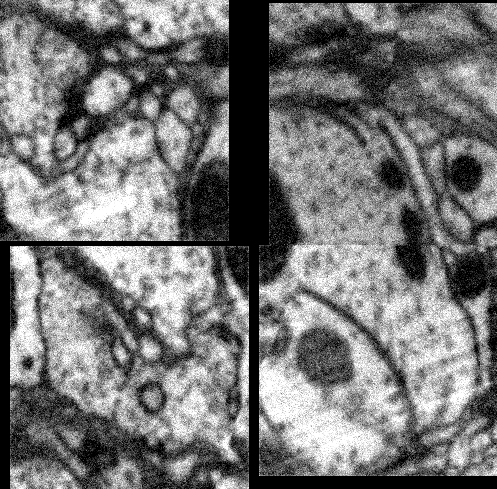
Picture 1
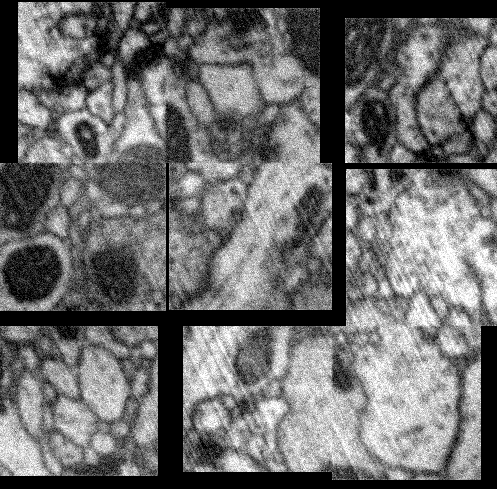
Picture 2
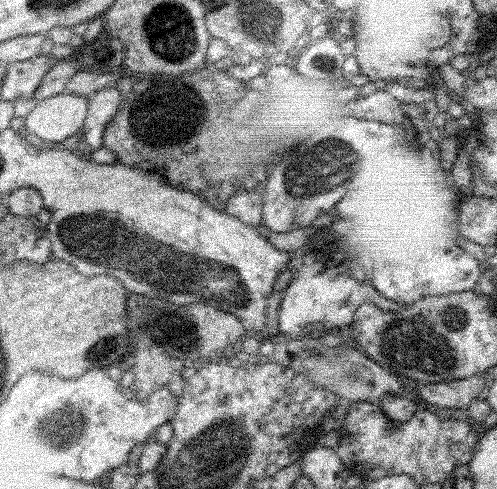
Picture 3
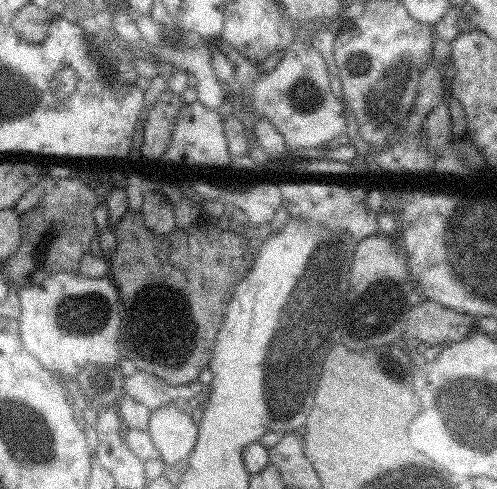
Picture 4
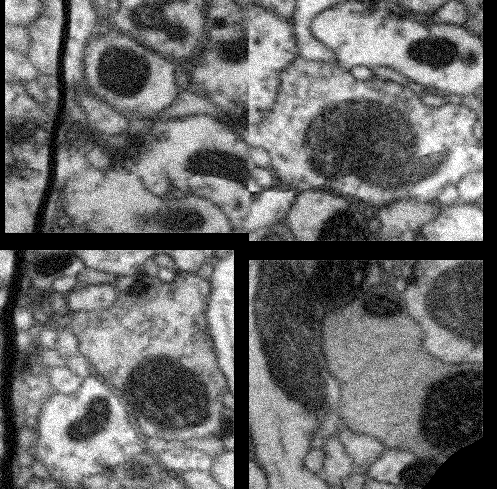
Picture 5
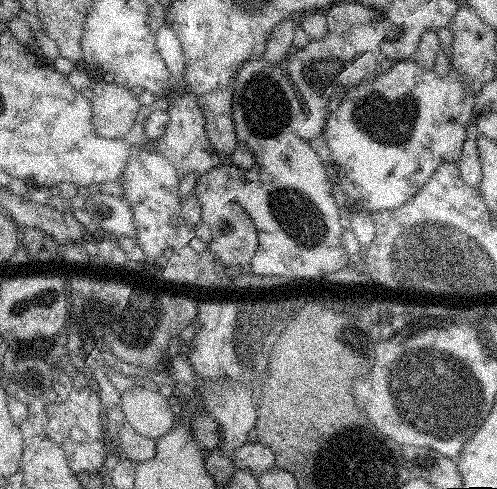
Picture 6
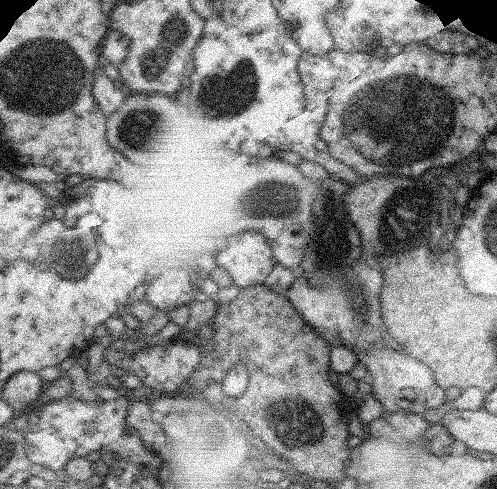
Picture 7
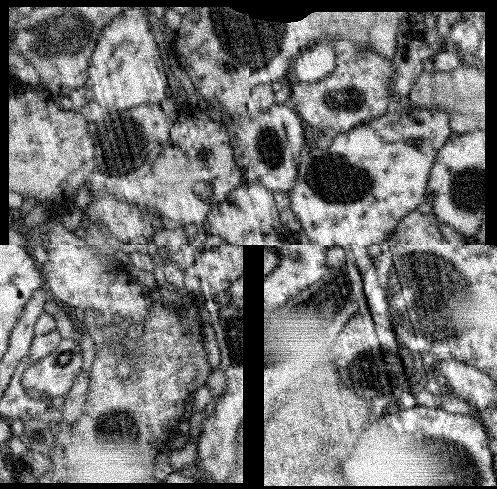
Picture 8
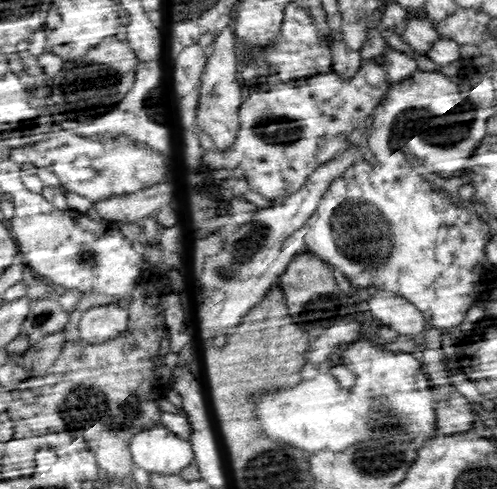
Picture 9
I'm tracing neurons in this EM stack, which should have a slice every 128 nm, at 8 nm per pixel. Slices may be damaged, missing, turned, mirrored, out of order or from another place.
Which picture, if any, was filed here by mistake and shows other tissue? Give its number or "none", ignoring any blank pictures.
1

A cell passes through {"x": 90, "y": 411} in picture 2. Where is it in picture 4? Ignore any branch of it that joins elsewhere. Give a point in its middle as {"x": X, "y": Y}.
{"x": 127, "y": 468}

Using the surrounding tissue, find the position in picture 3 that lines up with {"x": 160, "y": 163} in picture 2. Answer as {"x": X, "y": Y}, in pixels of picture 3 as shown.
{"x": 282, "y": 151}

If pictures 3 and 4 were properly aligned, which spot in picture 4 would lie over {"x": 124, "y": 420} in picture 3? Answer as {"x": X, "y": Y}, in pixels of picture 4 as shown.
{"x": 469, "y": 355}

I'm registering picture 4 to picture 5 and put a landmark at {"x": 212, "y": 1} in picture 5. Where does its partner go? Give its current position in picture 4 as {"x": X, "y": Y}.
{"x": 420, "y": 92}

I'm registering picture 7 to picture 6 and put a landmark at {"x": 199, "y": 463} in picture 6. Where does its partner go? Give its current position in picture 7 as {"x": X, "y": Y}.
{"x": 437, "y": 448}

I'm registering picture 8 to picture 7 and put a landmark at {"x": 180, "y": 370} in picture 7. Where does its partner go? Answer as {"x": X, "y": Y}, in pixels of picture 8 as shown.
{"x": 85, "y": 292}

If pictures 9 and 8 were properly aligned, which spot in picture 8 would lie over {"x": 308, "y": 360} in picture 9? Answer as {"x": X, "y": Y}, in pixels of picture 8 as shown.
{"x": 362, "y": 419}

